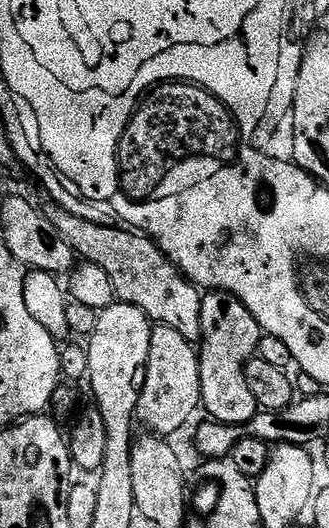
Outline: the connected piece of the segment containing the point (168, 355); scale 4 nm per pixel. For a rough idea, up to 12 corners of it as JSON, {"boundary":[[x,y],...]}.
{"boundary":[[154,326],[137,419],[173,437],[201,407],[199,351]]}

